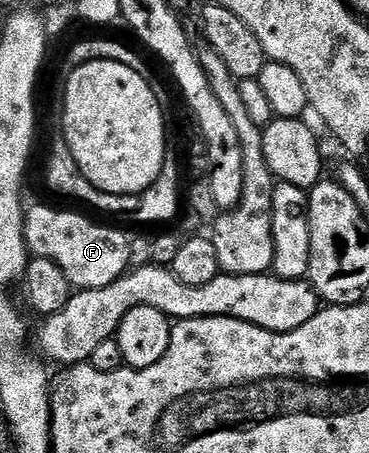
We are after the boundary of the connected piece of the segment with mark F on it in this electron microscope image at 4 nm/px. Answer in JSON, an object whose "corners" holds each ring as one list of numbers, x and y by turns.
{"corners":[[42,204,35,208,27,207,25,213,27,249,35,257,50,259,55,263,64,272,71,289,103,288,126,275,130,268,130,242,127,233,105,228,102,224,93,224,86,216,77,216,74,212,57,212]]}

